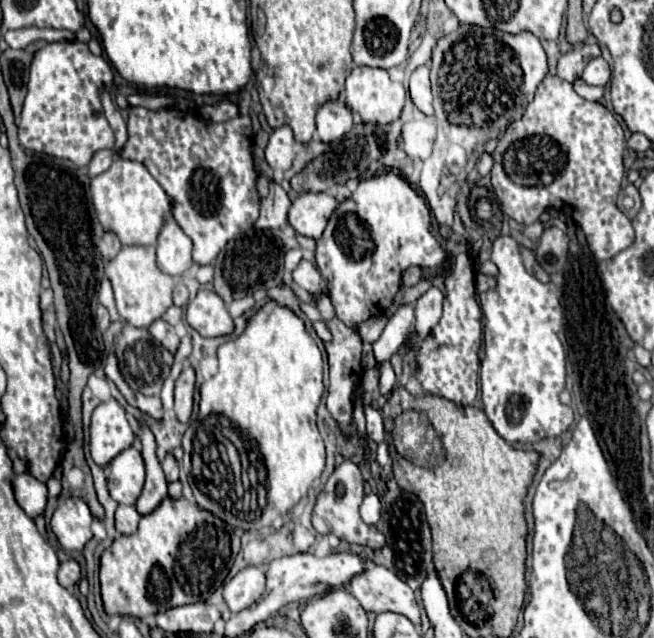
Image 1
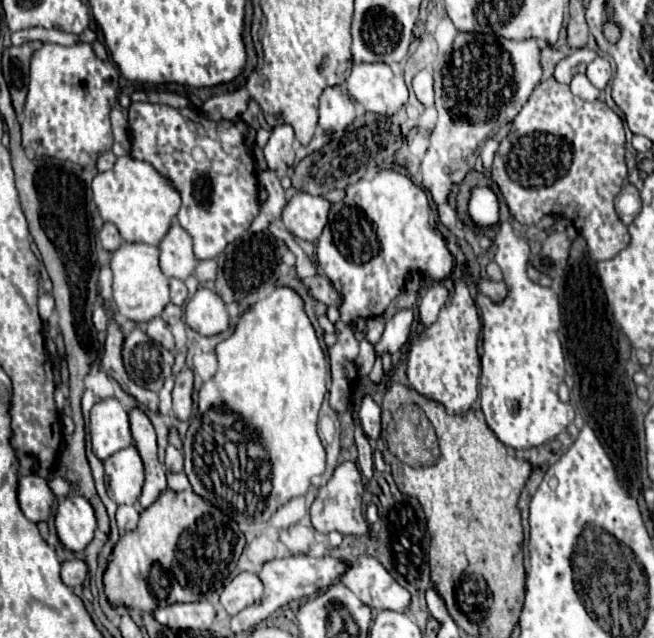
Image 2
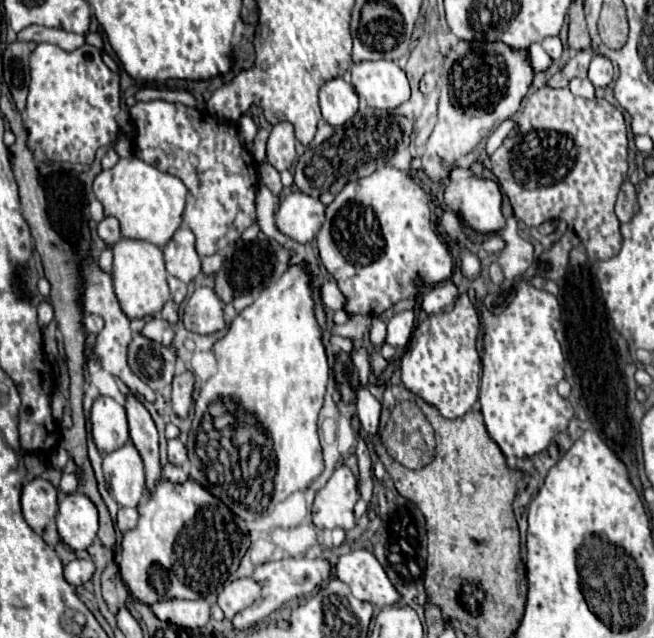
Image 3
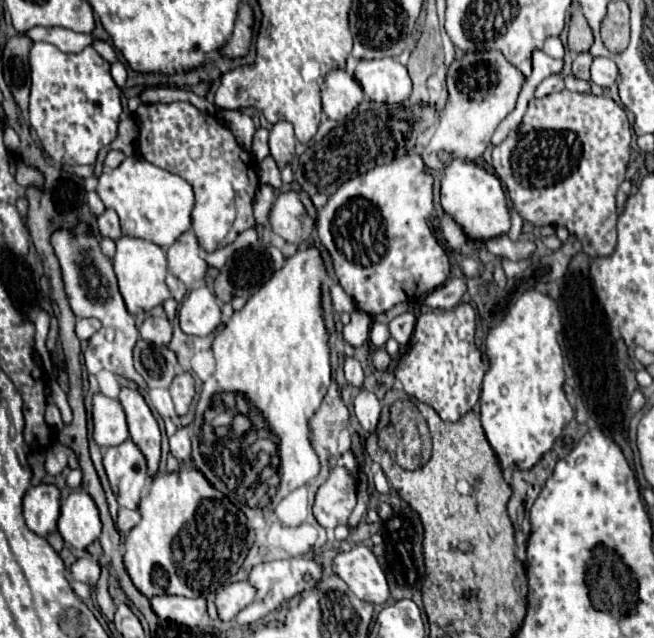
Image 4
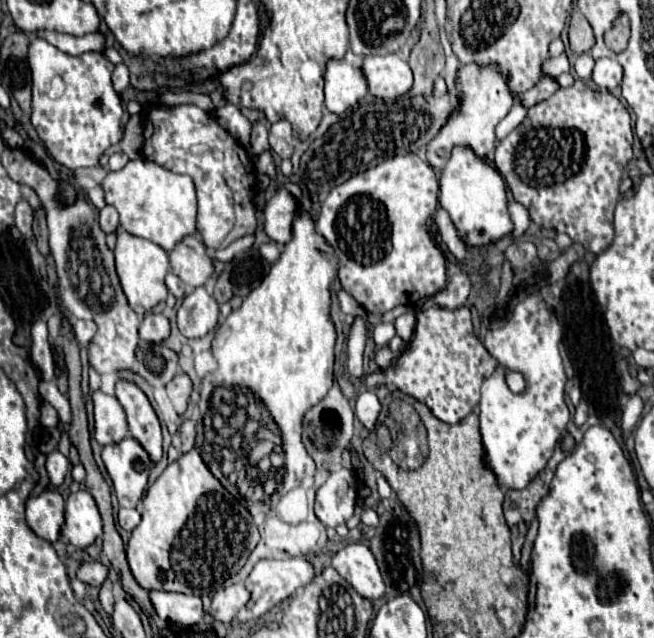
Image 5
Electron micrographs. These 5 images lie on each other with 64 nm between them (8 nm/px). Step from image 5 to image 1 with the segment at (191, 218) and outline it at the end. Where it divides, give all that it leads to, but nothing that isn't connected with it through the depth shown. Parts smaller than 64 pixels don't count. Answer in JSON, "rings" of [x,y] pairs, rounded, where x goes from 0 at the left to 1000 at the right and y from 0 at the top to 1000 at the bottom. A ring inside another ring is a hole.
{"rings":[[[177,248],[162,270],[141,279],[138,292],[147,339],[162,364],[177,364],[190,386],[239,382],[251,339],[260,332],[260,310],[220,257]]]}

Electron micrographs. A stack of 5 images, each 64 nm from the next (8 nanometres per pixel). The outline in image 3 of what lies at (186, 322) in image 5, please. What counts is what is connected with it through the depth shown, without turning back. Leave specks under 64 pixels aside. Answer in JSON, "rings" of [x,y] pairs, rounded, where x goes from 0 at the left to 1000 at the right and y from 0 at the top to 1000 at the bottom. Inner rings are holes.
{"rings":[[[303,448],[278,480],[278,505],[284,517],[300,524],[327,524],[346,511],[343,476],[324,451]]]}

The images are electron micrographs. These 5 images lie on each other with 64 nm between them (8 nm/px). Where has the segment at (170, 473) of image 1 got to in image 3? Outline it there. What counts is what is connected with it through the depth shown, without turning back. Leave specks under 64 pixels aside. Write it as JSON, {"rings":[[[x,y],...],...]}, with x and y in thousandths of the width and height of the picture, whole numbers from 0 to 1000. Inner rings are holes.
{"rings":[[[272,687],[257,690],[257,724],[266,730],[278,730],[284,724],[284,702]]]}

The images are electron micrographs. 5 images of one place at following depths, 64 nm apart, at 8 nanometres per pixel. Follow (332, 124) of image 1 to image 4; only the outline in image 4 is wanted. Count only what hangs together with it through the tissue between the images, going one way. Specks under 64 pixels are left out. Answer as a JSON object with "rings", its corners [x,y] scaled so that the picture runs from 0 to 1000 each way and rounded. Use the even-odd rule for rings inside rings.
{"rings":[[[508,110],[495,122],[492,169],[505,188],[526,188],[554,160],[554,138],[529,110]]]}

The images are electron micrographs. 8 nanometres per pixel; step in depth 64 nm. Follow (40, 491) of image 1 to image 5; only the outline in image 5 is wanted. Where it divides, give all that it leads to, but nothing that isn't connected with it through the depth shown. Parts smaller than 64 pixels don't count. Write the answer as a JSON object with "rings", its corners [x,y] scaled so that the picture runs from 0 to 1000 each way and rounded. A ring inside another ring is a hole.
{"rings":[[[73,765],[58,777],[46,774],[40,784],[40,818],[55,840],[73,850],[89,846],[98,821],[98,781],[92,771]]]}

